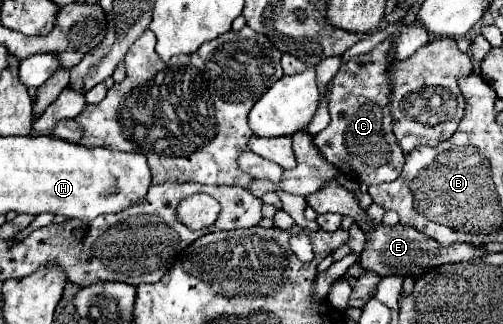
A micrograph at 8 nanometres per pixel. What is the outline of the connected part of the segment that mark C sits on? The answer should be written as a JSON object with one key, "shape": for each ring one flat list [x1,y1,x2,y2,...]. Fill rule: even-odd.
{"shape":[[418,23,402,25,398,33,384,39,378,47,364,55,356,55,350,61,342,63,334,79,330,81,330,125,314,137,316,147,320,147,322,155,338,167,348,177,354,177,358,183,380,185,398,179,404,163,404,153,396,143,392,133,392,115,388,111,388,95,390,83,386,79,386,69,390,61,408,59,418,47,430,41,428,31]]}

